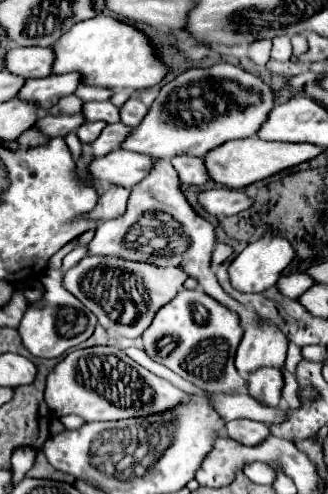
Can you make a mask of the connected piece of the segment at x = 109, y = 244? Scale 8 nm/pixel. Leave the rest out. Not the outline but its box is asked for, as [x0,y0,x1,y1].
[88,159,256,327]

